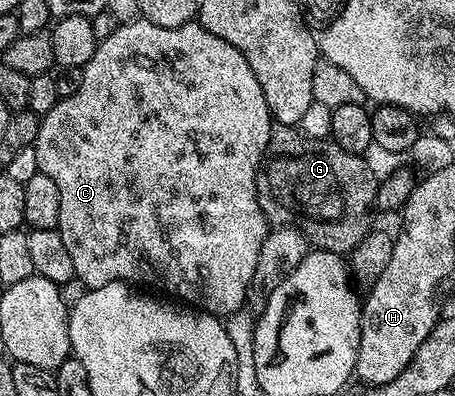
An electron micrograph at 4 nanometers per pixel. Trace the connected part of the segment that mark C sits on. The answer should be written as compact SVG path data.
M140 19L119 24L109 39L100 41L97 51L93 51L93 59L89 59L82 71L77 95L60 97L53 111L42 114L34 144L39 172L49 175L49 179L57 183L57 191L61 195L58 231L69 256L73 258L78 284L83 284L84 290L105 287L114 281L135 287L152 285L155 288L152 290L162 291L180 302L202 309L204 313L214 313L220 319L226 319L231 313L244 308L247 292L253 283L253 271L257 271L257 255L261 255L261 243L265 243L269 232L268 219L261 211L255 192L259 166L267 154L273 128L269 103L265 103L261 83L257 83L257 75L253 75L253 67L249 67L245 55L241 55L233 43L225 43L225 39L213 35L213 31L204 25L188 23L181 27L161 27Z

